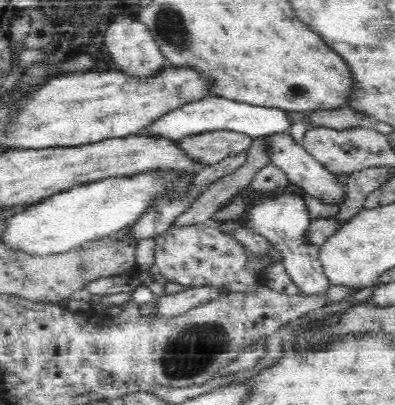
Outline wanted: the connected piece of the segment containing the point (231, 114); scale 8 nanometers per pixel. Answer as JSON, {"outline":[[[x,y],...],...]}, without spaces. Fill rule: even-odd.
{"outline":[[[206,95],[178,104],[178,107],[166,111],[166,113],[147,123],[135,135],[144,137],[150,142],[160,142],[162,140],[162,142],[176,144],[186,137],[209,133],[208,131],[237,131],[237,133],[244,133],[254,139],[283,133],[283,131],[287,133],[289,127],[290,123],[285,117],[284,111],[256,107],[248,103],[238,103],[222,97]]]}

